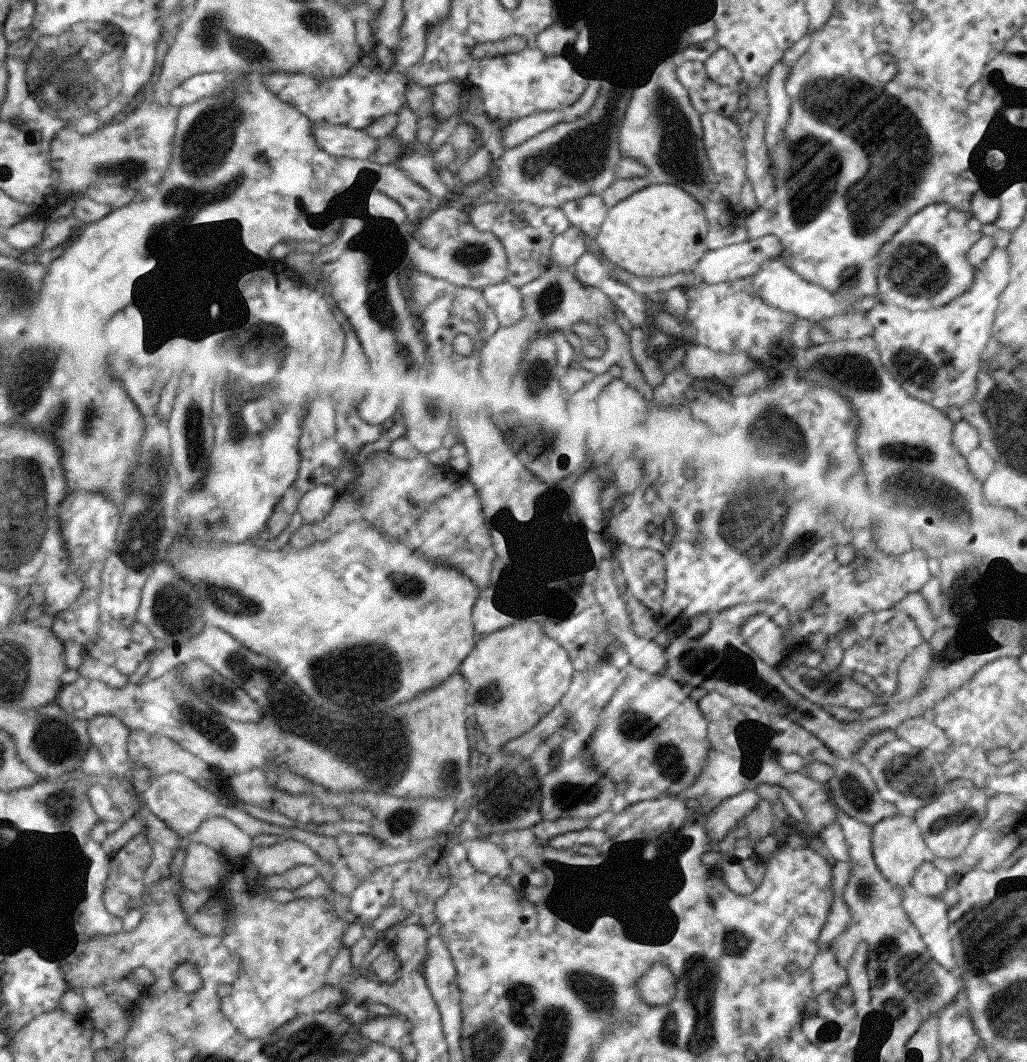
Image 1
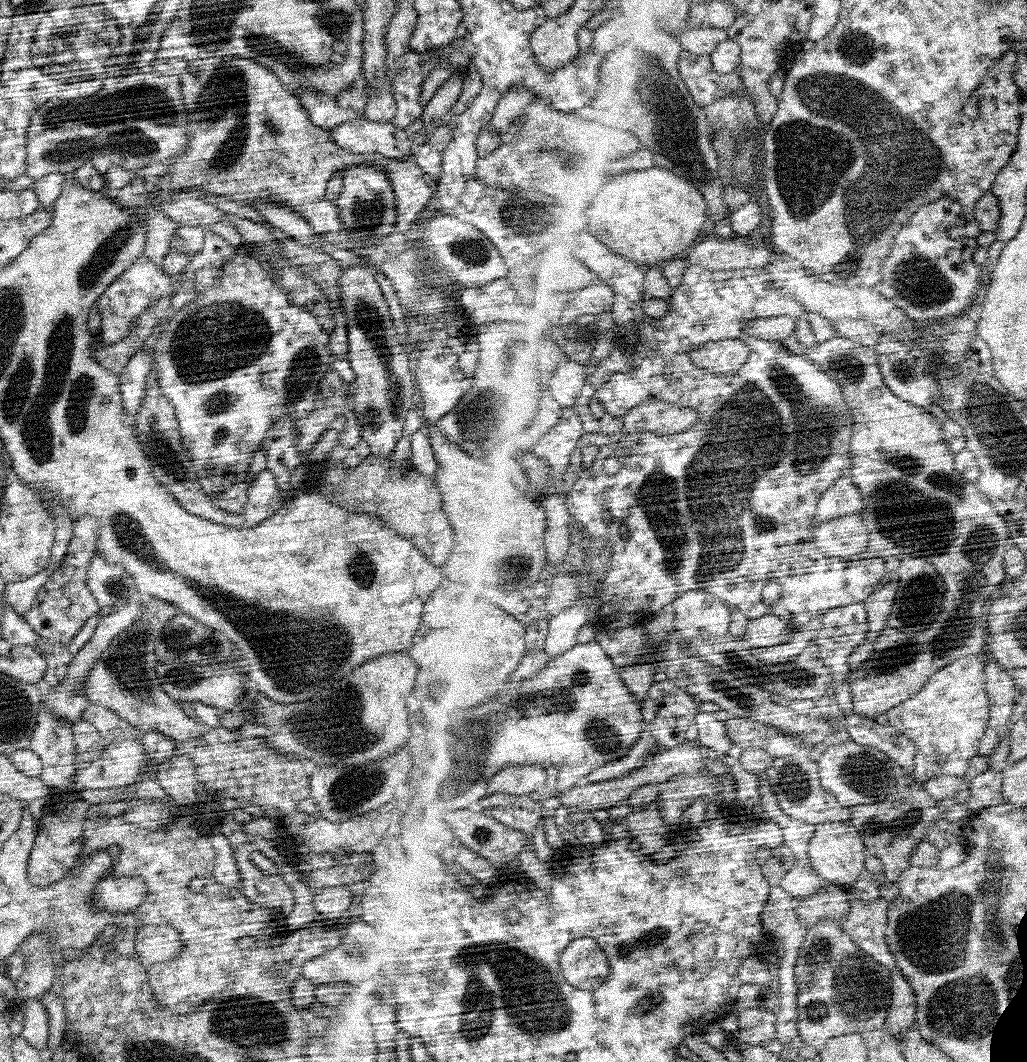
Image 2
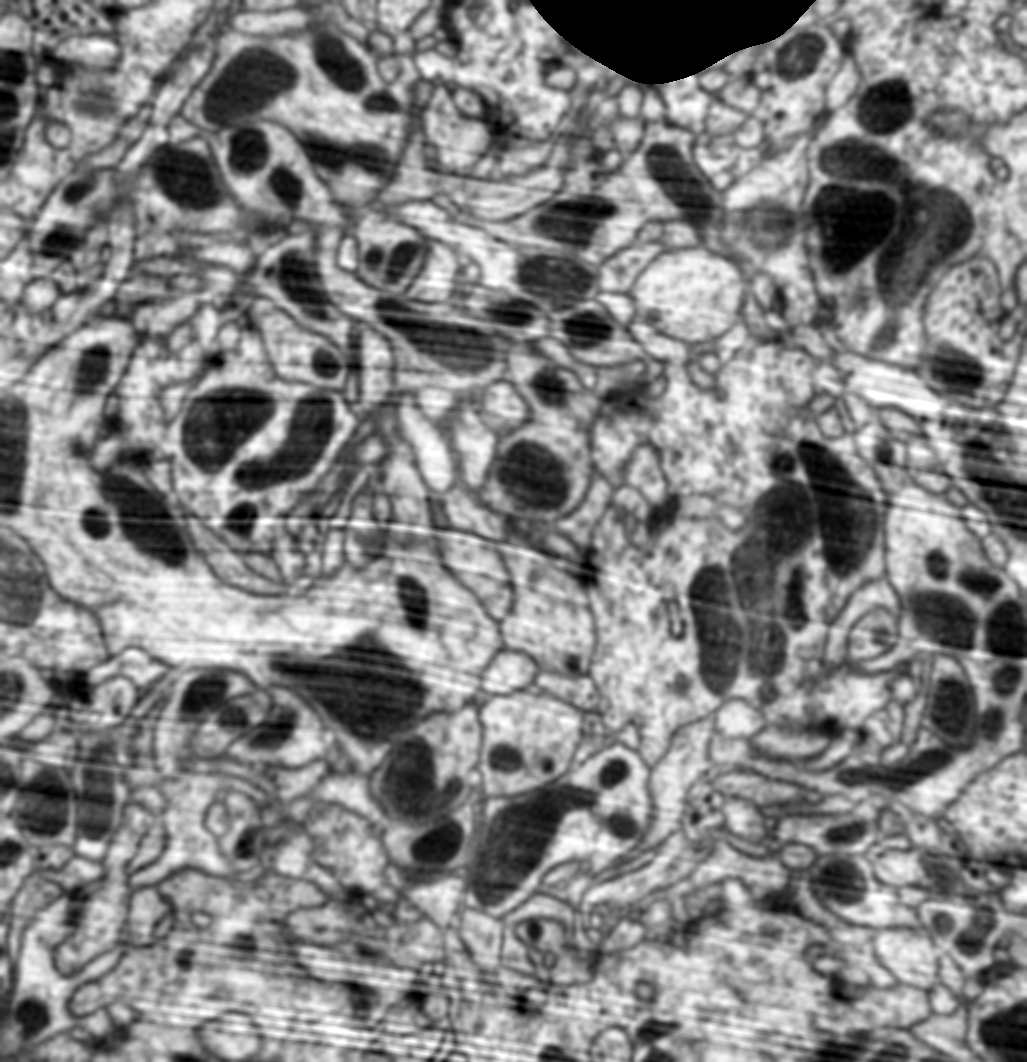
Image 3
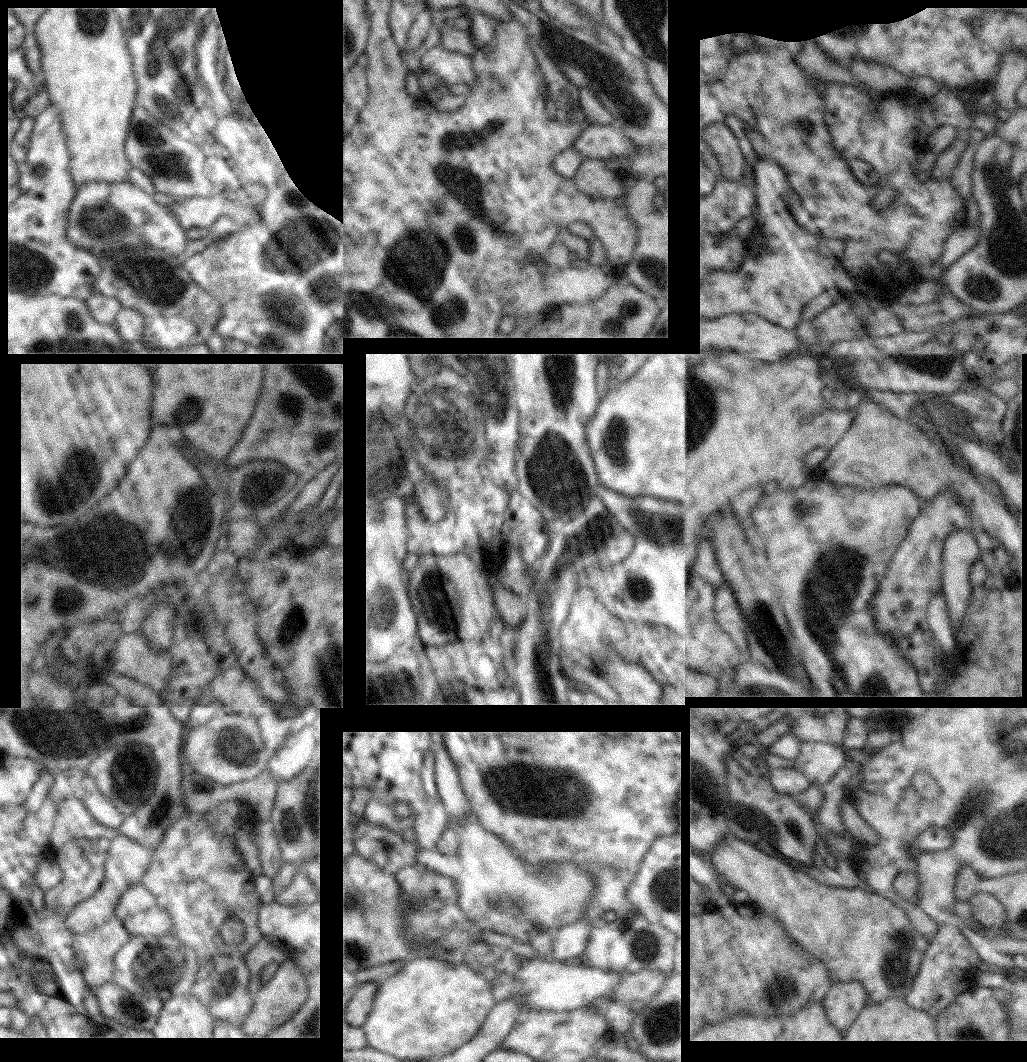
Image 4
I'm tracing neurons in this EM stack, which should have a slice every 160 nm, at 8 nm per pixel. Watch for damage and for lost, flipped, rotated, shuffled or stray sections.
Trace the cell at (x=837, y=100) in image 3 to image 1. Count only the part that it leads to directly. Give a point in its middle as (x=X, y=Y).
(x=818, y=0)

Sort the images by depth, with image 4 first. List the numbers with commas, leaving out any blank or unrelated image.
4, 1, 2, 3

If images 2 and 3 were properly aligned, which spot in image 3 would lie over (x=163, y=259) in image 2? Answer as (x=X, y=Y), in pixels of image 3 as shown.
(x=178, y=347)

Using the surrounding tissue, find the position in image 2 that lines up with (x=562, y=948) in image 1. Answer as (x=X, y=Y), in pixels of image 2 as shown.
(x=499, y=924)

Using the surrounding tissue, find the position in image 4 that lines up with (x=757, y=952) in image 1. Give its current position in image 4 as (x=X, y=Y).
(x=492, y=149)

